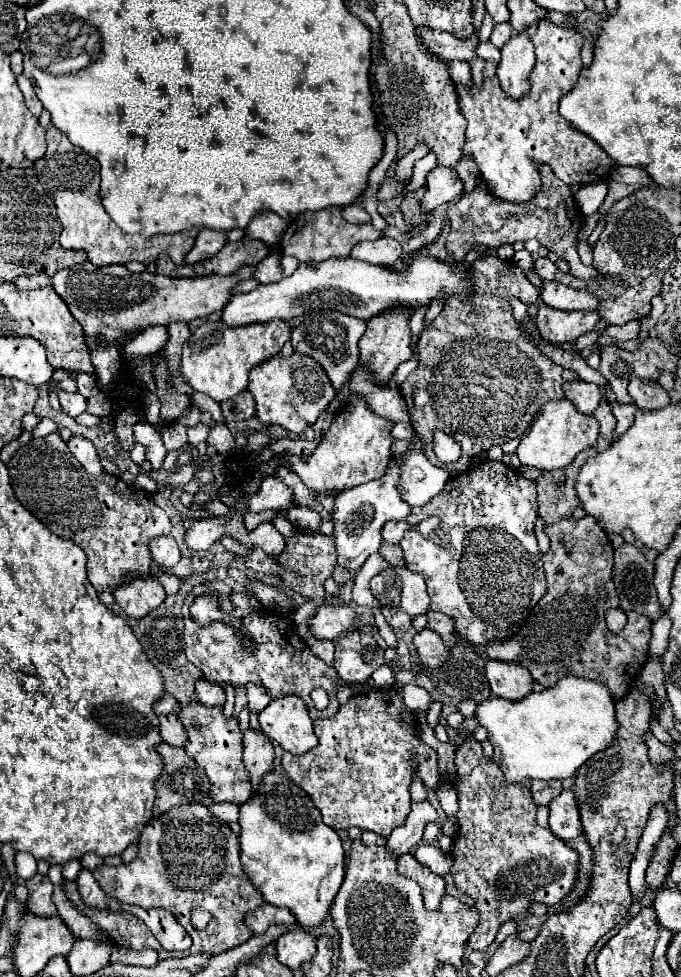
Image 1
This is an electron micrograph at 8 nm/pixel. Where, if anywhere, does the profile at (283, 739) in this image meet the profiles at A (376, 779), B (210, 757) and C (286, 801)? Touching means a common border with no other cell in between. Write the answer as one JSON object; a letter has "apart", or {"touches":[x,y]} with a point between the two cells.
{"A":{"touches":[312,748]},"B":"apart","C":"apart"}

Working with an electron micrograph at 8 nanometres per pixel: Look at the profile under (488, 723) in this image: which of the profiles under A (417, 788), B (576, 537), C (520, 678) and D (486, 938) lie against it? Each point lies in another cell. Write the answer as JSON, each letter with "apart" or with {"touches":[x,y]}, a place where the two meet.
{"A":"apart","B":{"touches":[588,679]},"C":{"touches":[509,699]},"D":{"touches":[503,774]}}

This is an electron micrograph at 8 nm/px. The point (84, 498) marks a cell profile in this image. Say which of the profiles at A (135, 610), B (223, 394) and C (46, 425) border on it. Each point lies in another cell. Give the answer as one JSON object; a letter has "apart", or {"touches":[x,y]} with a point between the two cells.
{"A":{"touches":[143,577]},"B":"apart","C":{"touches":[45,436]}}

